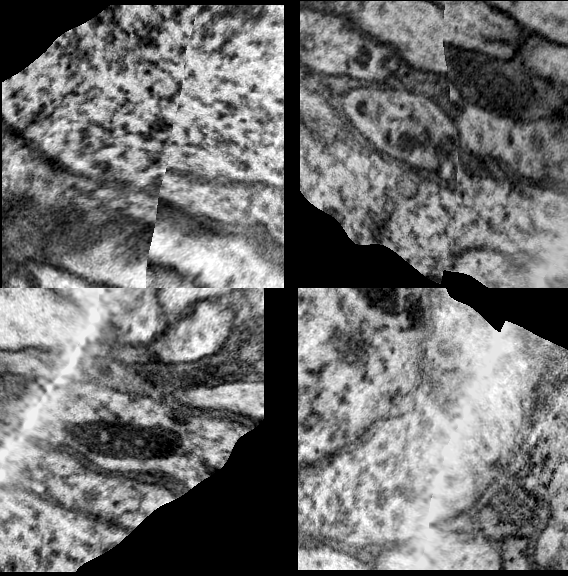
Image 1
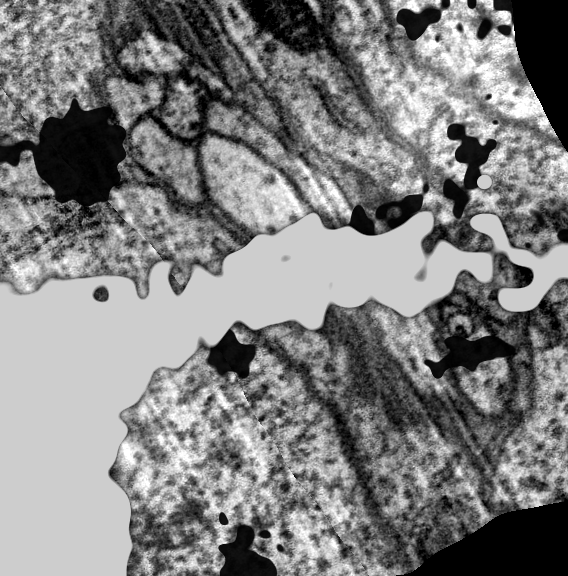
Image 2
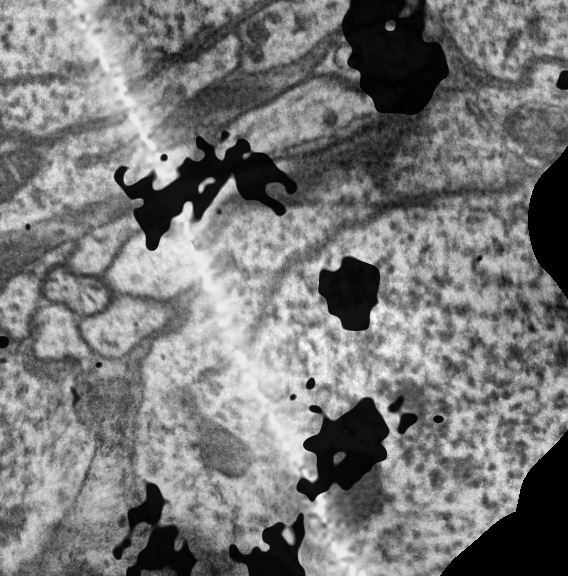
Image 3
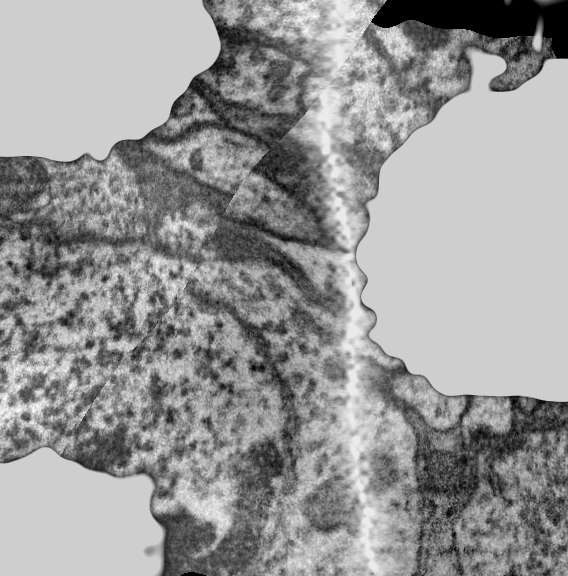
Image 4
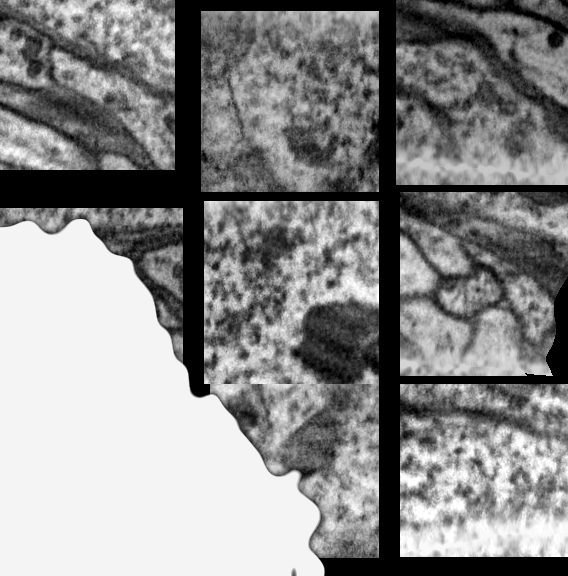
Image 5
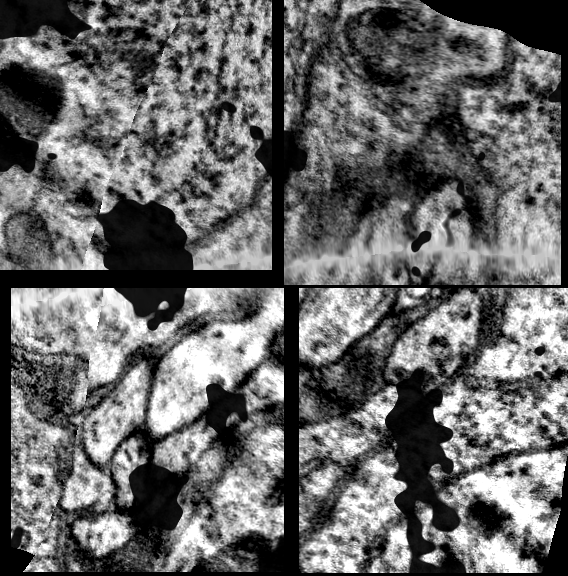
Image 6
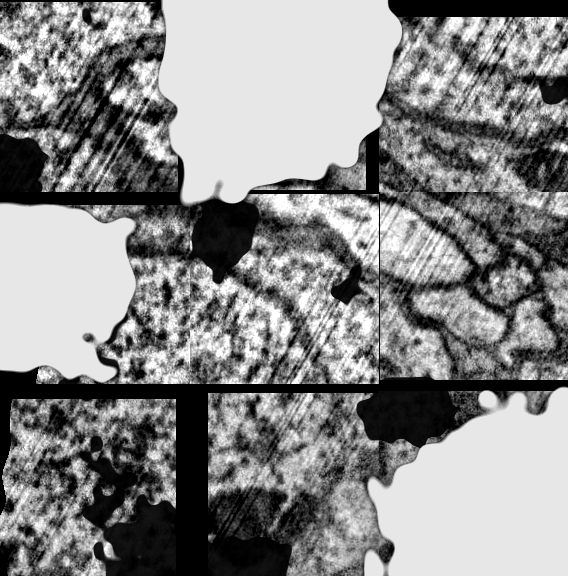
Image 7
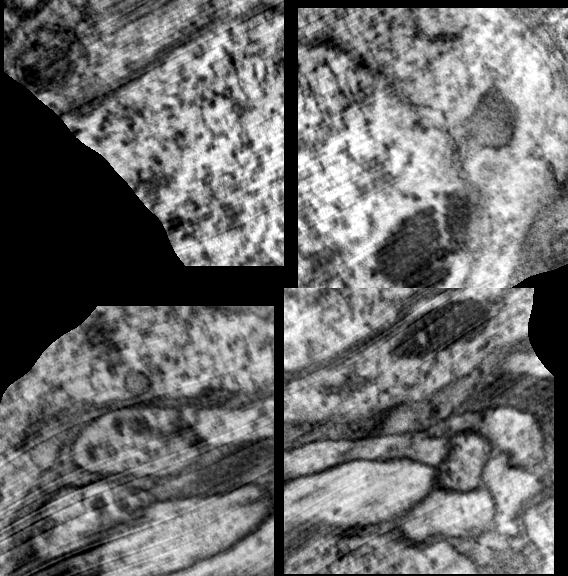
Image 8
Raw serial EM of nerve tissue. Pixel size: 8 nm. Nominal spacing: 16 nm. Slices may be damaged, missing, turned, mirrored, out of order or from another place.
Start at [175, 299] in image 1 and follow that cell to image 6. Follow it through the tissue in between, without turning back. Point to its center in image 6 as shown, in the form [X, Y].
[85, 487]

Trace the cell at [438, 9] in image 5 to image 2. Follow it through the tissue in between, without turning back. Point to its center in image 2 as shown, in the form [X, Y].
[257, 197]

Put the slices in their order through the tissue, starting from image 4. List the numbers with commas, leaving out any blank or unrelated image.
4, 5, 3, 6, 2, 7, 8, 1

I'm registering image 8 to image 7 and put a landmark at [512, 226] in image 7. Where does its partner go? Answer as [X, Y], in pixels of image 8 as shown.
[440, 412]

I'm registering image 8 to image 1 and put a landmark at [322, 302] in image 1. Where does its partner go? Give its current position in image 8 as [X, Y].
[353, 220]

